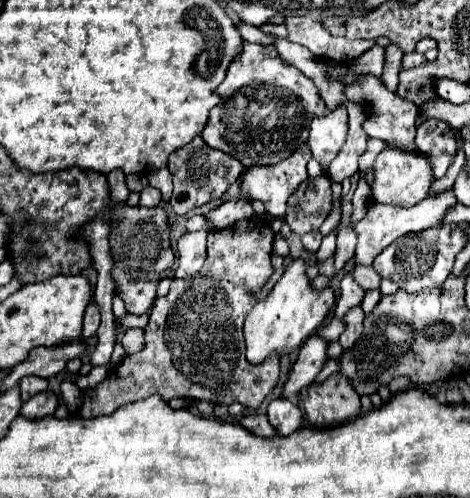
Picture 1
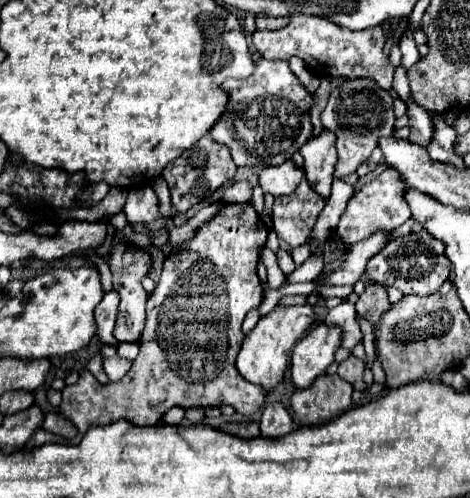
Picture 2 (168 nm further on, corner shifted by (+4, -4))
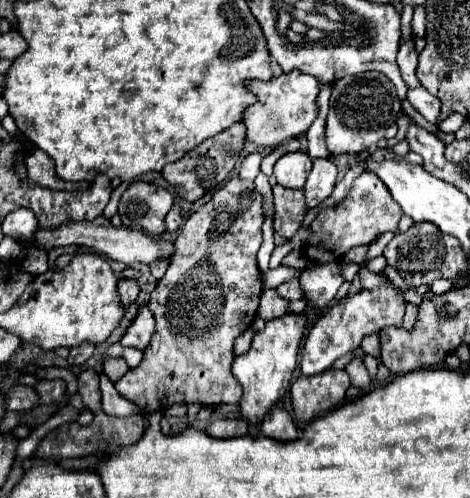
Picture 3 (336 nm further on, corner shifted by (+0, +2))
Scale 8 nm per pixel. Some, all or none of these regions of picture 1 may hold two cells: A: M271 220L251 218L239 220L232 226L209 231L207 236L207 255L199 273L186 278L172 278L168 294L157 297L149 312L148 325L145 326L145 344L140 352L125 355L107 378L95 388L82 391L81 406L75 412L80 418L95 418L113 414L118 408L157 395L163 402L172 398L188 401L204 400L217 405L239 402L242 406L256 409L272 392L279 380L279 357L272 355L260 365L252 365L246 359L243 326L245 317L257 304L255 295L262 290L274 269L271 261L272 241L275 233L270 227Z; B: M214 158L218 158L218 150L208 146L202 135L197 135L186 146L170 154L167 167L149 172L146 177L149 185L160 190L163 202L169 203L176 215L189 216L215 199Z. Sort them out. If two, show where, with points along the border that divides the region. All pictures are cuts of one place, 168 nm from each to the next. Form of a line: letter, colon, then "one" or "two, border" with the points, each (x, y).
A: one
B: two, border (167, 167), (172, 179), (172, 192), (169, 202)

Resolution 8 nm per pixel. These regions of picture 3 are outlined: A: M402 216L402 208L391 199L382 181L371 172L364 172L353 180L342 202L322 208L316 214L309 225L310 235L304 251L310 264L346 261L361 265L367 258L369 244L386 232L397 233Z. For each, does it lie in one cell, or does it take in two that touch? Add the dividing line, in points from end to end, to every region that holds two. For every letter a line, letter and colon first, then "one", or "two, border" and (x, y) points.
A: two, border (366, 247), (358, 245), (352, 248), (342, 258), (343, 260)

